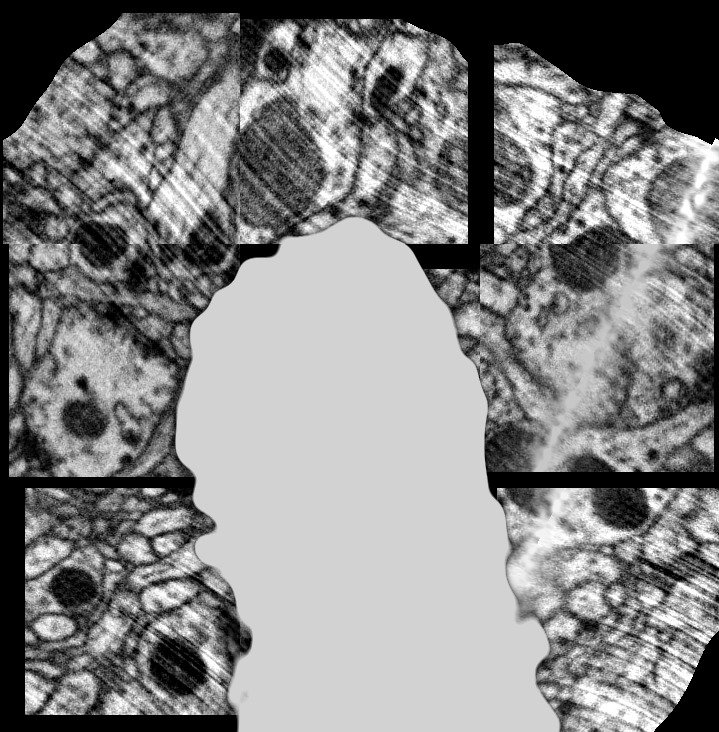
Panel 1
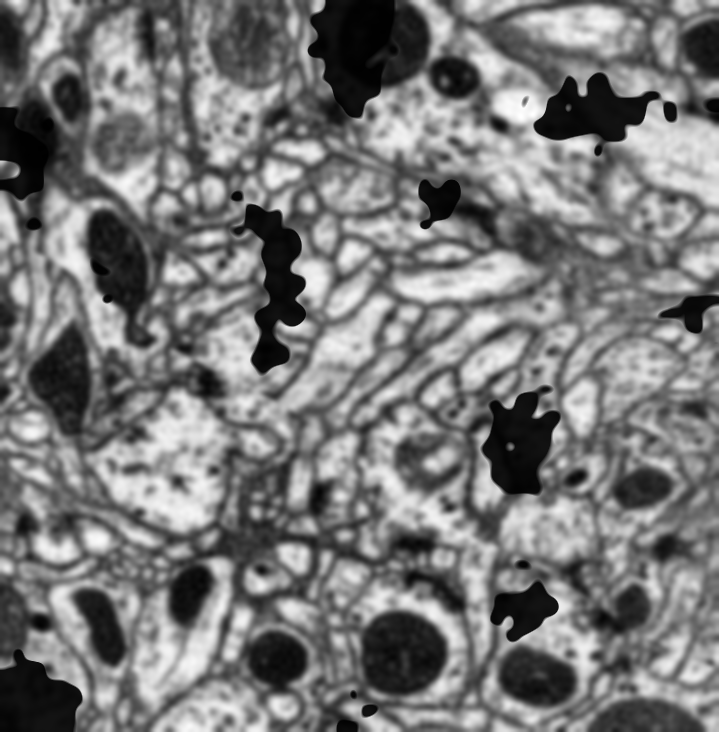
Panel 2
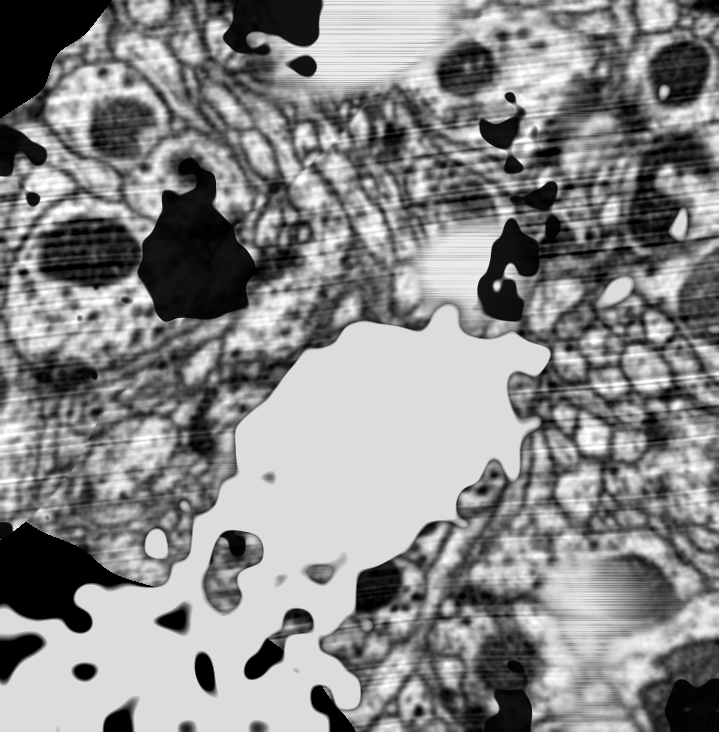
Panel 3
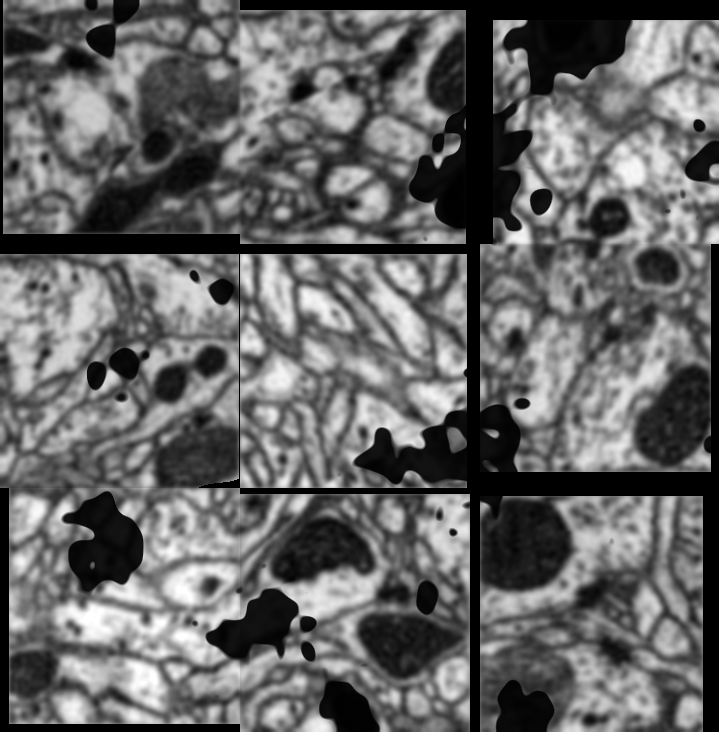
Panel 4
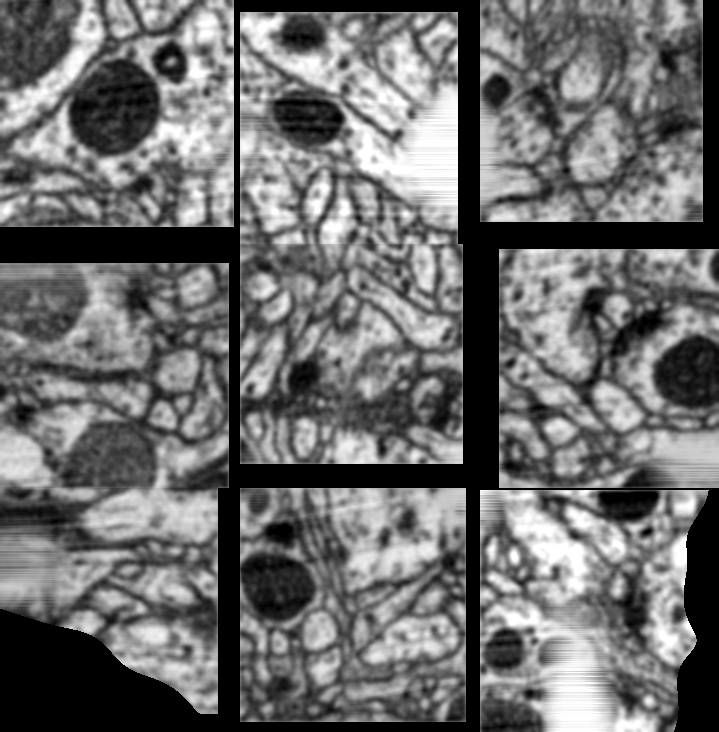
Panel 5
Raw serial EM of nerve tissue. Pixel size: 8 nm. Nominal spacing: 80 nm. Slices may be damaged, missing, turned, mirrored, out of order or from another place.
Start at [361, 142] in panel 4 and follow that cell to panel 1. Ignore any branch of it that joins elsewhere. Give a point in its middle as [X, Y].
[166, 595]

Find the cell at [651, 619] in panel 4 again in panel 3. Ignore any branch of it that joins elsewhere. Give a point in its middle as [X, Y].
[576, 492]

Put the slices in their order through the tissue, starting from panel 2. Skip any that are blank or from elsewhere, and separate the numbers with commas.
2, 4, 5, 1, 3

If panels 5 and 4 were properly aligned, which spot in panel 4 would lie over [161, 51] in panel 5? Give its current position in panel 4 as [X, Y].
[594, 214]

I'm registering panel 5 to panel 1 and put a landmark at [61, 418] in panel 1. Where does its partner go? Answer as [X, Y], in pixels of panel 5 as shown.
[417, 544]

